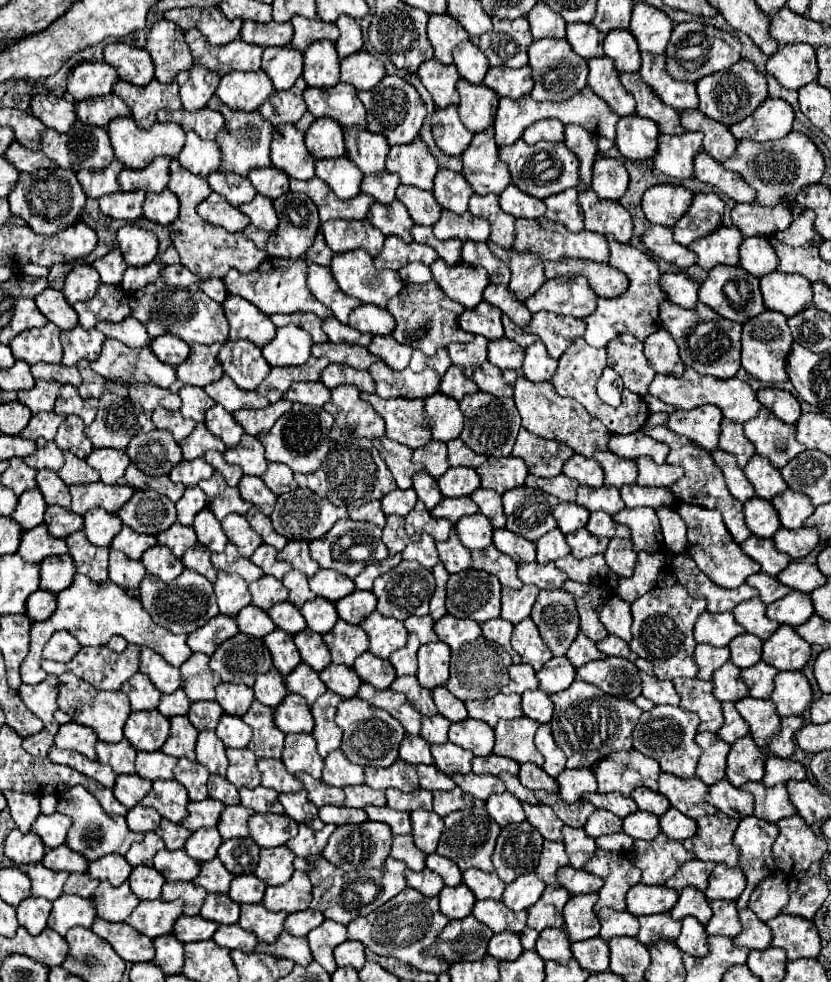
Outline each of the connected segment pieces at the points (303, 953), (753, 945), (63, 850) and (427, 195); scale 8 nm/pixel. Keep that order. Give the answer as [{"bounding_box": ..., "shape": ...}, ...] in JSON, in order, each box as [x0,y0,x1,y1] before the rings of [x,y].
[{"bounding_box":[255,932,313,966],"shape":[[[281,932],[281,936],[273,944],[257,944],[255,950],[277,958],[289,958],[299,966],[307,966],[313,960],[307,938],[297,938],[297,936],[291,936],[289,932]]]},{"bounding_box":[733,908,771,950],"shape":[[[745,908],[739,912],[739,920],[741,920],[741,934],[735,936],[733,944],[737,948],[749,948],[749,950],[765,950],[771,942],[771,930],[767,928],[767,924],[759,922],[757,916]]]},{"bounding_box":[41,846,87,872],"shape":[[[59,846],[55,850],[49,850],[45,854],[45,858],[41,860],[43,866],[47,866],[49,870],[65,870],[65,872],[85,872],[87,870],[87,860],[83,860],[81,854],[73,852],[67,846]]]},{"bounding_box":[397,186,441,226],"shape":[[[399,186],[397,198],[407,206],[415,224],[433,226],[439,220],[441,206],[437,204],[437,200],[433,198],[431,192],[419,190],[415,186]]]}]

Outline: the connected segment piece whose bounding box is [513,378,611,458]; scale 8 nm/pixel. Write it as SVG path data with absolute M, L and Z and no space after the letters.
M517 378L513 400L521 414L523 428L529 430L531 434L563 442L585 458L593 458L595 452L607 450L611 432L607 432L607 428L599 420L589 416L585 412L585 408L579 406L579 402L575 402L571 398L561 398L553 390L551 382L531 382L527 378Z

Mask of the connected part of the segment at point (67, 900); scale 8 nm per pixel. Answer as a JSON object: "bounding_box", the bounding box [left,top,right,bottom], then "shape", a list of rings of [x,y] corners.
{"bounding_box":[49,894,95,936],"shape":[[[61,894],[53,902],[53,910],[51,910],[51,916],[49,916],[49,926],[55,932],[59,932],[61,936],[65,936],[75,926],[91,928],[93,920],[95,920],[95,906],[91,904],[91,900],[81,898],[81,896]]]}

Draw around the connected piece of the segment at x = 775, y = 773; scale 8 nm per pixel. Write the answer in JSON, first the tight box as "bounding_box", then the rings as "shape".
{"bounding_box":[761,756,805,788],"shape":[[[769,756],[765,760],[765,776],[761,782],[771,788],[779,782],[789,782],[789,780],[805,780],[803,764],[795,760],[783,760],[783,758]]]}

